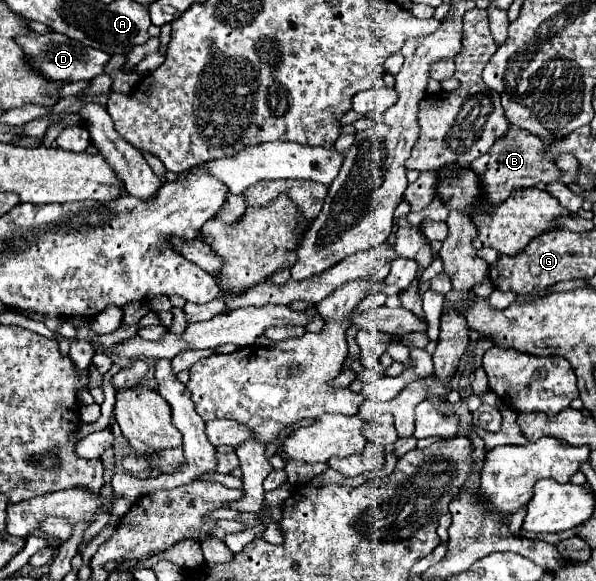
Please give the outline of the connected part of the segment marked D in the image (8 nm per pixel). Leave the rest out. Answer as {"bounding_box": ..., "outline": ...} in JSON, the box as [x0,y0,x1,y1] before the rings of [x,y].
{"bounding_box":[19,33,109,81],"outline":[[[29,33],[25,37],[19,37],[19,45],[25,49],[25,53],[31,59],[31,65],[43,73],[45,77],[49,77],[51,81],[79,81],[79,79],[93,79],[97,75],[103,73],[103,67],[107,65],[109,57],[107,53],[93,49],[93,47],[85,47],[79,41],[67,37],[67,35],[59,35],[59,33],[47,33],[47,35],[39,35],[39,33]]]}

